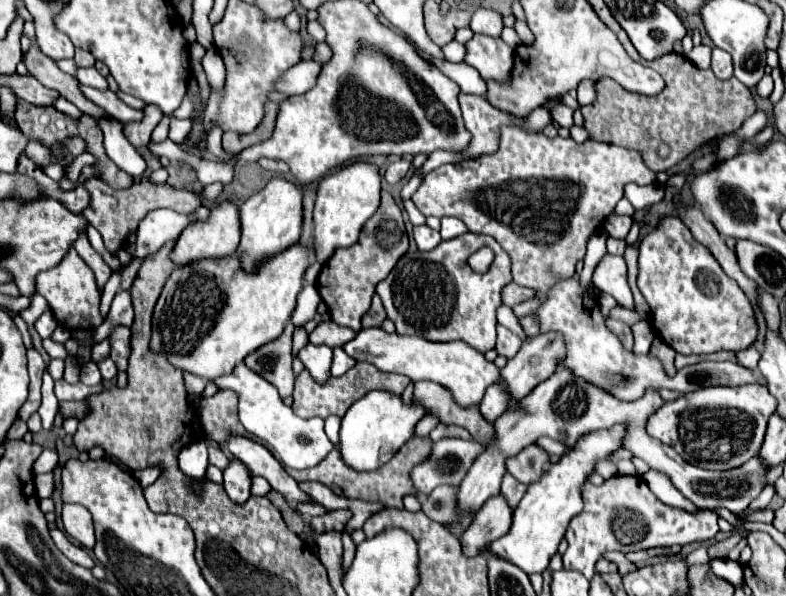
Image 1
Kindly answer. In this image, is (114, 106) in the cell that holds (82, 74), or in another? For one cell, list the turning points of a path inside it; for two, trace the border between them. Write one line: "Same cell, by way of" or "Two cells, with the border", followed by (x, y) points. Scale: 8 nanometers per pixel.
Two cells, with the border (80, 84), (85, 84), (87, 87), (97, 88), (98, 90), (109, 90)

